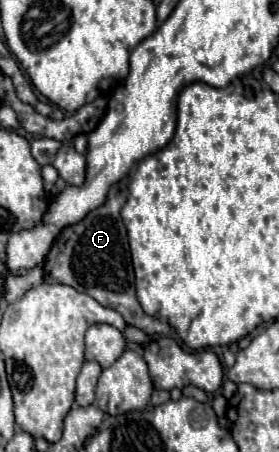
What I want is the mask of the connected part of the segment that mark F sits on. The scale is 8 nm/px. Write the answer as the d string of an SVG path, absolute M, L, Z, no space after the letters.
M111 187L103 205L89 211L79 223L65 227L45 259L43 279L47 283L65 283L81 293L91 295L103 307L119 311L127 325L133 325L147 335L165 333L167 327L159 319L149 317L141 309L135 295L135 275L131 265L127 229L121 219L123 203L125 199L121 197L121 191L117 187Z

